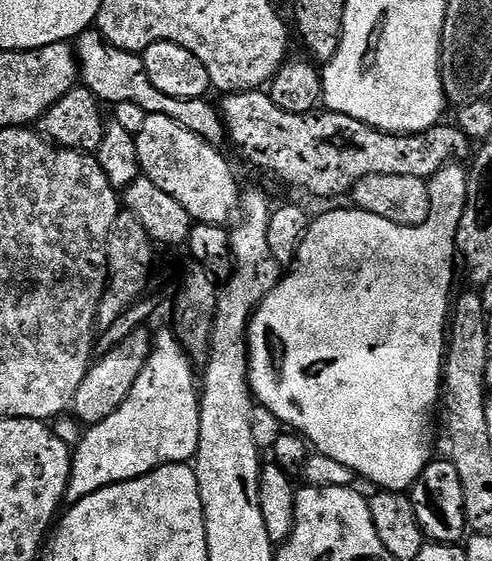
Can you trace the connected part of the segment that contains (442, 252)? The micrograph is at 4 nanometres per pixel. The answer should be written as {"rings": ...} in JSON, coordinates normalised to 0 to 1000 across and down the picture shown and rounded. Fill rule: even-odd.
{"rings":[[[919,291],[904,303],[904,317],[909,316],[909,365],[894,369],[878,369],[872,383],[864,390],[864,398],[854,401],[809,401],[807,398],[791,398],[791,390],[774,390],[774,383],[750,383],[750,376],[740,373],[724,373],[707,369],[707,373],[673,373],[667,380],[657,380],[650,387],[642,385],[632,396],[628,412],[620,419],[620,426],[612,433],[608,451],[600,458],[600,471],[589,474],[591,487],[573,496],[561,508],[553,522],[539,531],[510,563],[510,572],[502,579],[502,645],[506,647],[506,676],[510,677],[510,697],[516,713],[524,720],[537,722],[547,733],[555,733],[555,740],[563,740],[563,747],[577,759],[589,761],[598,770],[624,781],[626,788],[636,795],[638,806],[669,811],[669,818],[685,818],[685,825],[701,825],[701,832],[709,832],[732,852],[748,850],[770,872],[801,872],[805,875],[833,873],[835,865],[856,847],[856,840],[864,840],[868,827],[880,820],[876,799],[884,793],[884,765],[876,759],[876,742],[882,740],[882,722],[888,724],[896,715],[896,688],[900,683],[900,647],[904,642],[904,617],[913,599],[913,560],[921,551],[921,520],[917,513],[925,508],[925,465],[929,472],[929,453],[925,449],[925,421],[929,419],[929,405],[937,398],[937,383],[949,367],[949,326],[953,321],[951,303],[941,303],[943,296],[933,291]]]}

